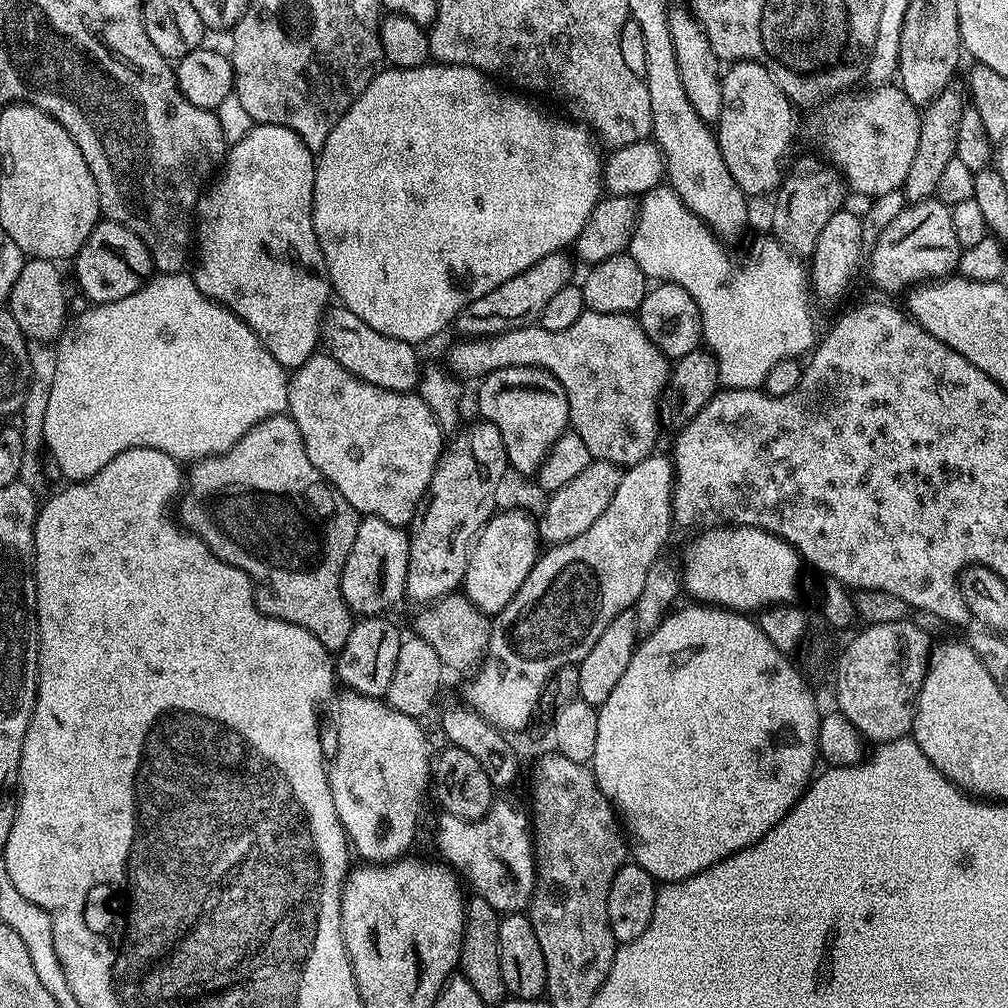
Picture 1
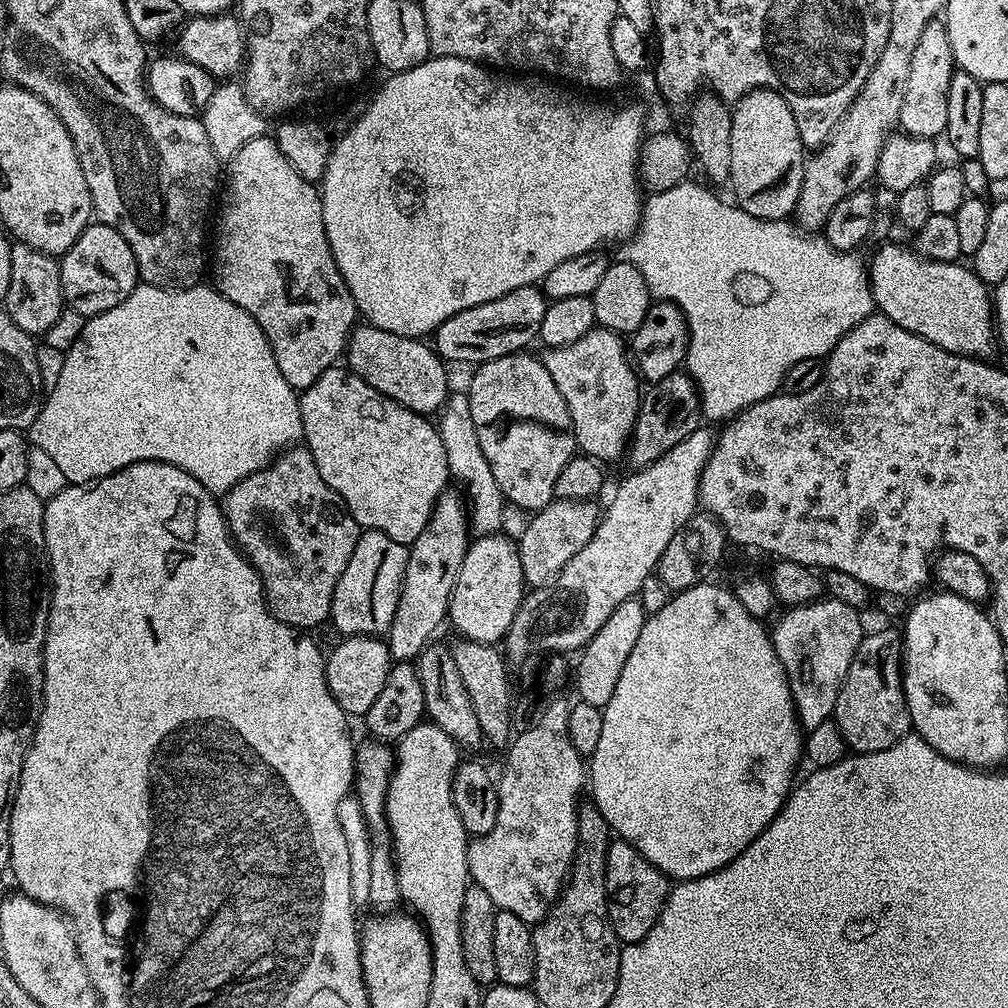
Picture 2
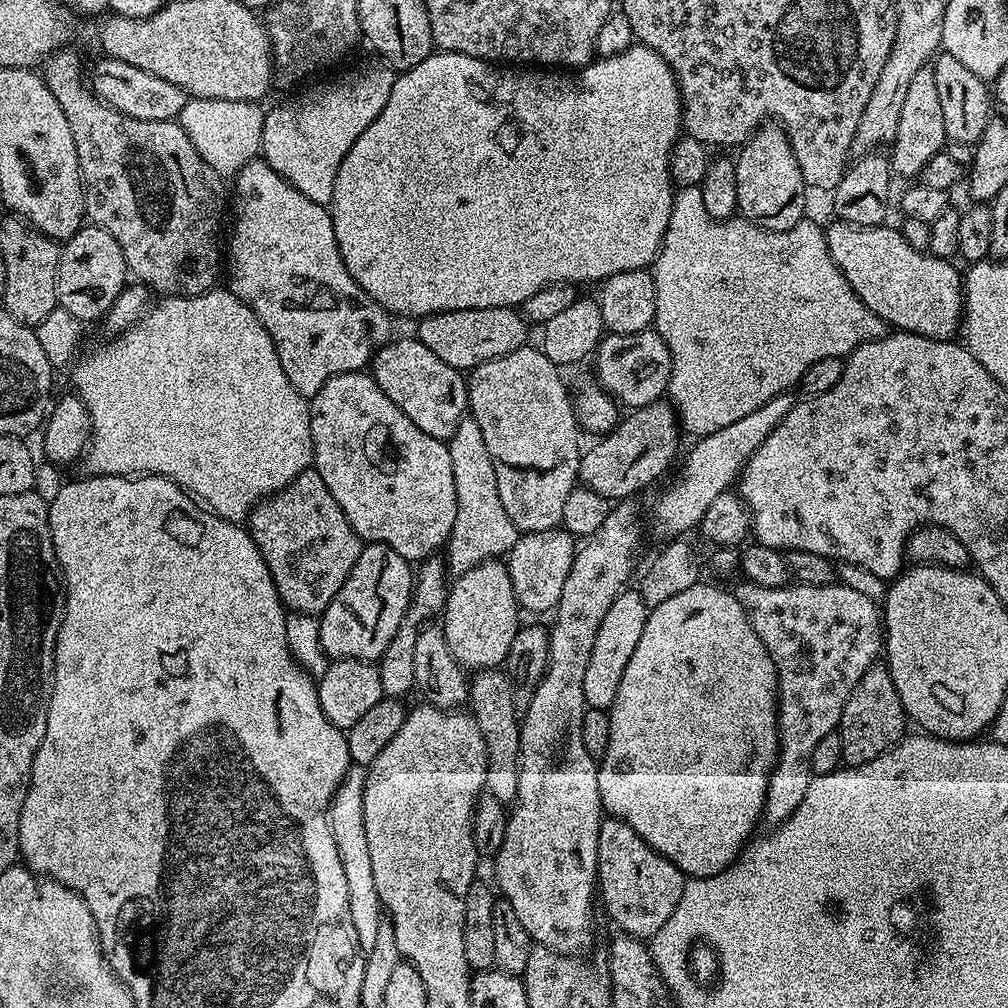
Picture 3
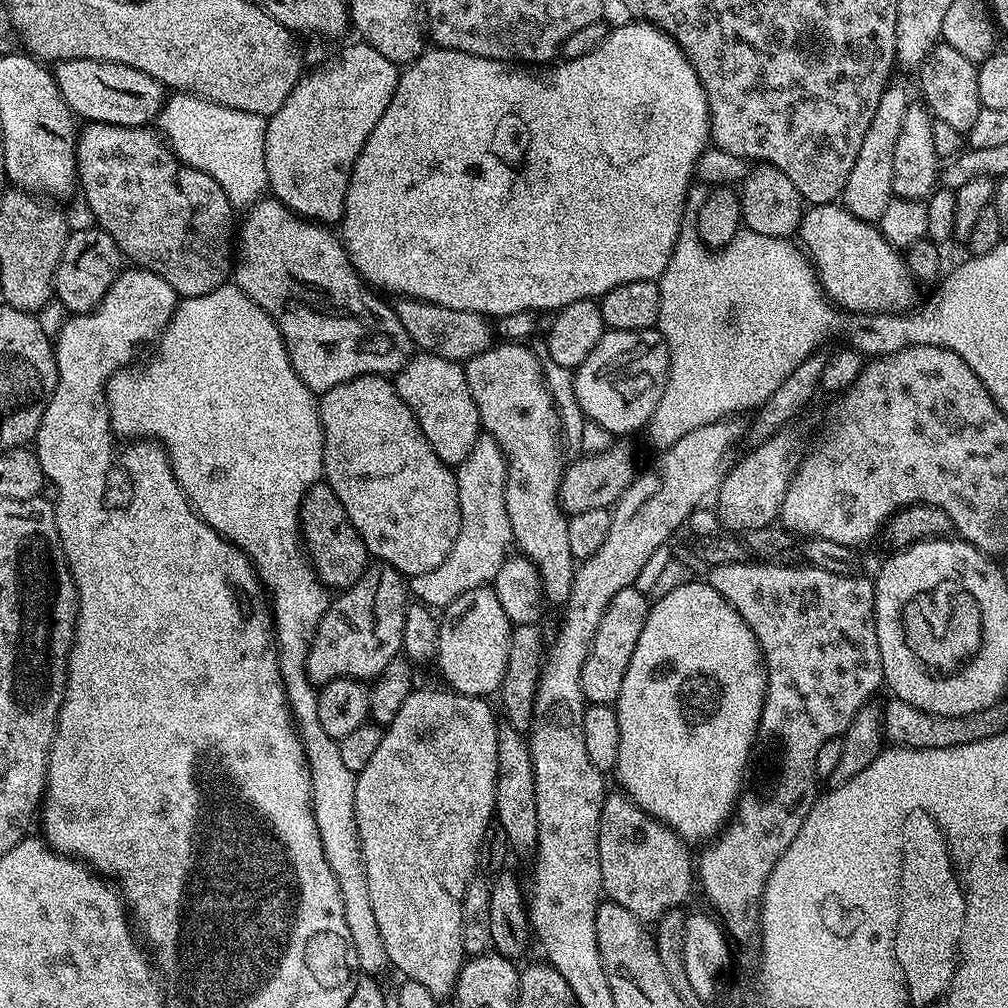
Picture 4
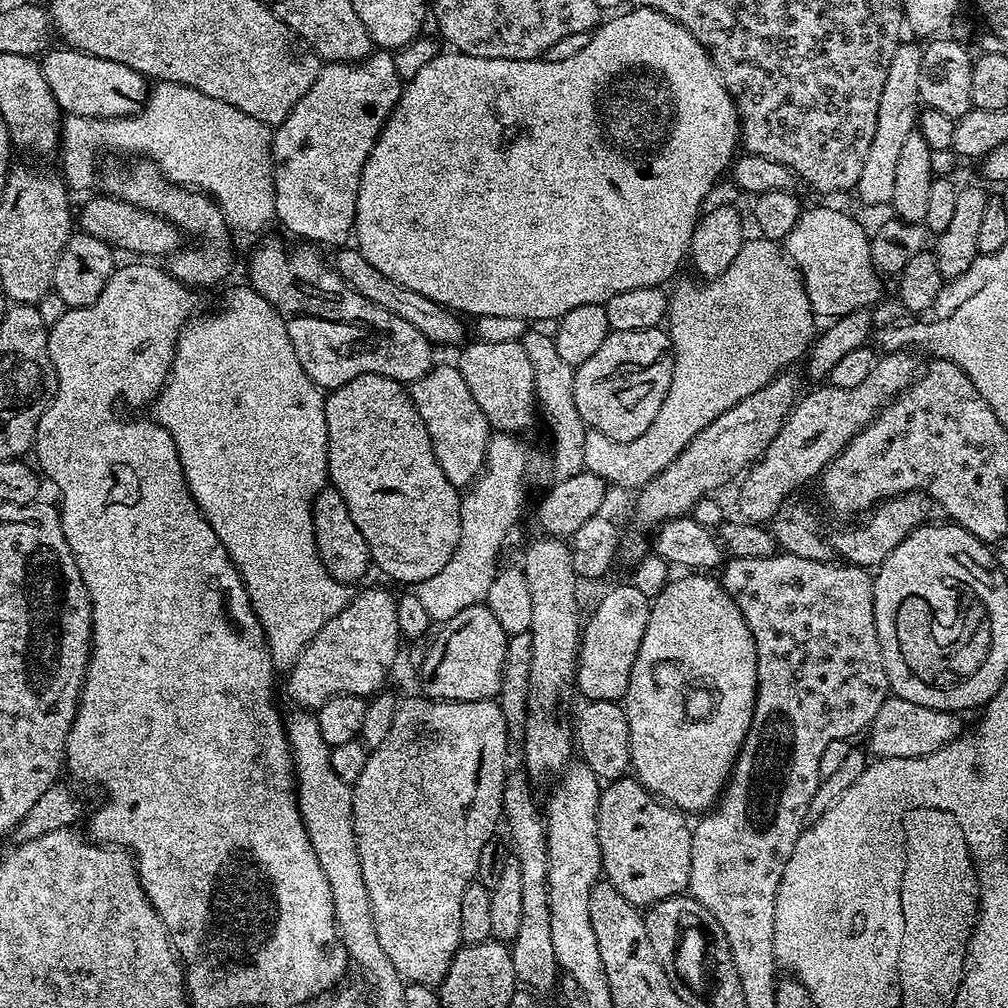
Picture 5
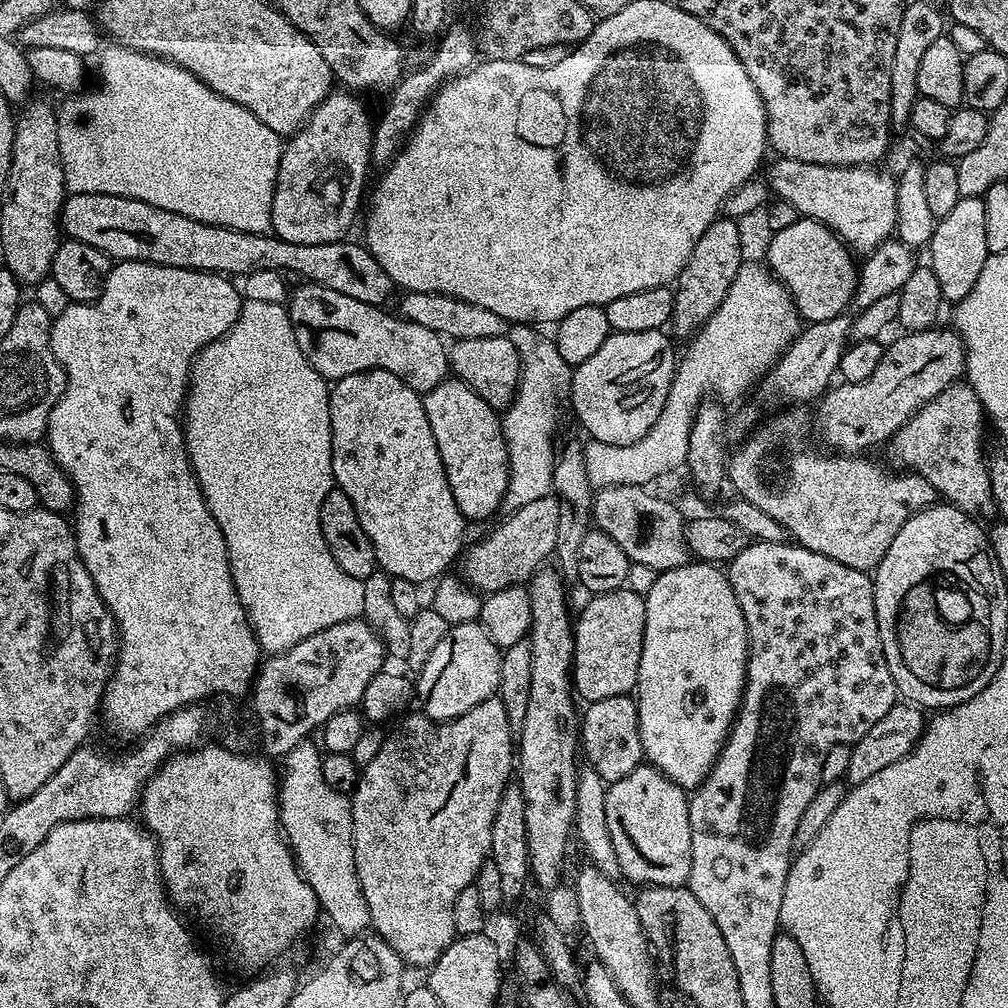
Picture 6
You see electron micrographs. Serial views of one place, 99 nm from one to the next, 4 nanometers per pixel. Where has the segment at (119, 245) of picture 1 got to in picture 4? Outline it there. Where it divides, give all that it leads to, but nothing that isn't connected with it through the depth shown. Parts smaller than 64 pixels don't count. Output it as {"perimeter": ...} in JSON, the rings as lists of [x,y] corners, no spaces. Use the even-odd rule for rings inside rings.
{"perimeter":[[[99,226],[73,231],[62,250],[62,258],[56,267],[54,296],[68,308],[69,313],[91,312],[102,302],[106,290],[117,280],[122,271],[120,247],[110,238],[110,234]]]}

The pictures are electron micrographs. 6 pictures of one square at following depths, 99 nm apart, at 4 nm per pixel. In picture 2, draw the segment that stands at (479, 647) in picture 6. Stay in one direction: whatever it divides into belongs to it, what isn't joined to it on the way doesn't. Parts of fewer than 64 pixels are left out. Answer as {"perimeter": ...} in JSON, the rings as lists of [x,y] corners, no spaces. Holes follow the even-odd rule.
{"perimeter":[[[477,535],[469,543],[448,607],[448,620],[460,631],[459,635],[479,644],[496,646],[507,637],[526,595],[520,549],[513,537],[511,540],[504,535]]]}

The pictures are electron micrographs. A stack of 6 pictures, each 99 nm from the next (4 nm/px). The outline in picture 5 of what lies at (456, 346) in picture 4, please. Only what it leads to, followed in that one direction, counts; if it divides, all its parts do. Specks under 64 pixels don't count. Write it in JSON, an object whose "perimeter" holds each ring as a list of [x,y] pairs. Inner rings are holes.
{"perimeter":[[[344,246],[337,252],[340,253],[337,254],[336,260],[334,259],[336,272],[354,290],[358,290],[358,294],[362,294],[362,298],[370,298],[370,302],[374,302],[374,306],[382,306],[382,310],[390,310],[390,314],[398,314],[398,318],[410,322],[410,326],[414,326],[414,330],[418,330],[418,334],[422,334],[433,346],[440,346],[440,344],[460,346],[465,343],[463,324],[465,321],[457,313],[386,278],[386,274],[374,270],[374,266],[370,266],[370,262],[366,262],[366,258],[362,258],[362,254],[355,247]]]}

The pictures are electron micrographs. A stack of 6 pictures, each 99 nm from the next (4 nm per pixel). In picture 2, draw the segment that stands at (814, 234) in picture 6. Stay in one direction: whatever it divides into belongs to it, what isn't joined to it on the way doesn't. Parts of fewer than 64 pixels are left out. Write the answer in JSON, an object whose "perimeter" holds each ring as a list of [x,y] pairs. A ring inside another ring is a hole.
{"perimeter":[[[884,244],[872,256],[866,283],[872,289],[872,303],[879,315],[890,318],[890,322],[902,326],[902,330],[910,330],[934,342],[934,346],[942,346],[942,350],[956,352],[959,356],[991,357],[988,355],[997,351],[998,337],[994,323],[994,300],[989,285],[983,284],[971,267],[964,265],[963,268],[963,263],[929,260],[908,248],[900,244]]]}

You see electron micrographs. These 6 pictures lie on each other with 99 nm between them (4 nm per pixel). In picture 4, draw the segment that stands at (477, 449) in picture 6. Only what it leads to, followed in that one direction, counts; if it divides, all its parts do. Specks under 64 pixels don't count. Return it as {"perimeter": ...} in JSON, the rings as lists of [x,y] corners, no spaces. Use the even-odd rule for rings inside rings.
{"perimeter":[[[416,354],[395,373],[394,383],[396,393],[414,414],[434,454],[438,454],[438,458],[442,458],[442,462],[449,466],[462,463],[474,442],[482,435],[478,406],[470,394],[464,364],[455,360],[444,360],[441,356]]]}

